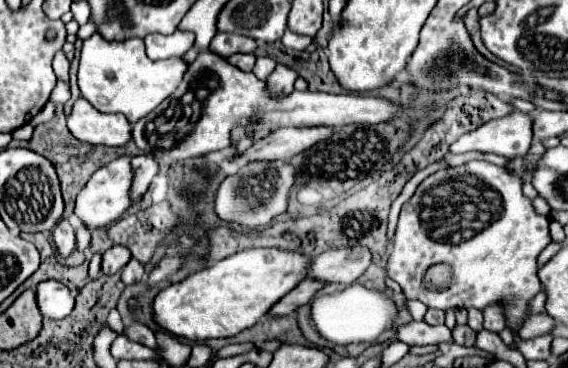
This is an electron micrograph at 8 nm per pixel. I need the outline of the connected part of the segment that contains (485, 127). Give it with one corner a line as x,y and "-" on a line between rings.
510,112
504,118
482,124
476,132
464,134
450,148
452,154
464,154
470,150
494,152
500,156
524,156
532,142
532,114

